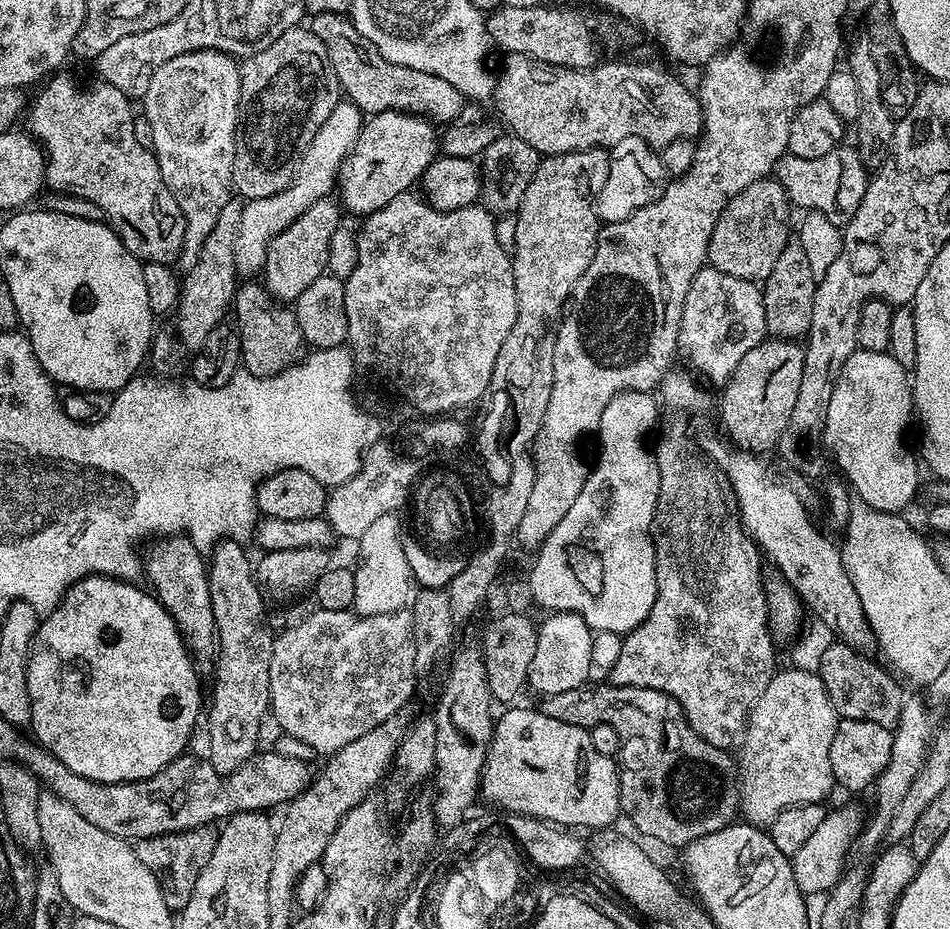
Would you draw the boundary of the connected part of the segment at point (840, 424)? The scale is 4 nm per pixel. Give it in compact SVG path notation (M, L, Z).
M857 350L850 354L850 358L846 358L846 362L842 366L842 370L838 374L838 378L834 382L834 392L830 394L830 406L826 406L826 426L824 427L824 435L822 437L823 447L830 455L836 459L836 464L841 468L843 479L850 485L851 491L857 497L860 496L867 507L872 508L875 512L894 512L903 513L904 507L912 500L912 495L916 492L916 487L920 484L920 472L916 469L916 460L910 453L904 449L904 427L908 424L908 419L914 416L914 405L912 402L912 386L910 383L910 372L907 367L900 365L891 356L889 351L886 352L866 352Z

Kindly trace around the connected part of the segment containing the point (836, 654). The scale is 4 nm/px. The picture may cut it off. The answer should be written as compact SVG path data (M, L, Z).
M833 642L830 645L818 665L818 675L826 686L837 717L858 722L874 722L874 726L883 728L896 728L906 693L900 689L901 681L887 667L884 668L879 668L868 654L851 648L848 644Z

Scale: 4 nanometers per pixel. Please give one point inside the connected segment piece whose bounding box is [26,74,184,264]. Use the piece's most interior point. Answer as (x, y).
(88, 133)

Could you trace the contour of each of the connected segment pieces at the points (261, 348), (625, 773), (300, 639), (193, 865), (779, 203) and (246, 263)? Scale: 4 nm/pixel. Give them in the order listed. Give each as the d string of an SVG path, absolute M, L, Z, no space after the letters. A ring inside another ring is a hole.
M244 282L236 290L234 316L236 312L242 364L255 376L276 376L279 372L285 372L292 365L299 364L306 352L304 335L296 321L295 311L288 306L264 308L264 304L273 303L273 300L260 282Z
M587 682L572 690L545 696L539 702L541 704L538 704L538 711L550 718L558 718L558 722L570 722L570 726L589 730L595 724L605 724L614 726L614 730L618 730L620 811L625 817L628 815L629 822L642 835L680 850L706 834L714 834L718 830L729 828L737 819L740 812L740 781L738 764L733 753L706 742L706 738L696 733L673 696L649 688L634 686L617 688L611 682L605 684ZM704 787L708 787L708 804L688 804L691 800L699 798L700 791Z
M320 608L315 611L310 613L309 616L302 617L297 624L290 625L285 632L277 631L275 633L273 658L270 659L270 716L276 719L276 724L280 727L279 731L283 735L292 736L305 749L308 747L313 748L316 752L331 754L342 750L342 746L350 746L350 742L354 742L354 738L362 738L362 734L370 734L370 730L374 730L374 726L386 722L386 718L390 718L409 703L408 699L411 698L412 691L415 690L416 683L418 683L416 667L414 666L414 646L416 645L416 639L412 633L412 613L408 610L374 614L373 617L360 616L352 610L339 612L338 610Z
M211 827L192 828L189 832L171 832L165 836L155 836L135 841L136 857L154 874L160 884L162 898L166 898L166 906L179 910L190 902L190 894L194 894L194 882L198 882L198 874L202 874L202 866L210 862L210 854L216 845L217 833Z
M765 178L746 186L720 212L714 234L708 243L707 263L734 278L763 282L777 271L780 255L790 239L788 233L790 201L779 180Z
M347 98L341 99L334 110L330 110L330 118L318 126L318 134L314 134L310 146L299 157L296 179L278 194L270 194L270 198L249 200L241 207L238 232L234 238L234 266L241 277L252 278L255 272L256 275L263 273L266 254L273 238L290 222L294 222L298 214L302 214L314 202L327 197L331 188L333 191L342 162L352 149L352 143L359 138L361 127L360 107Z

